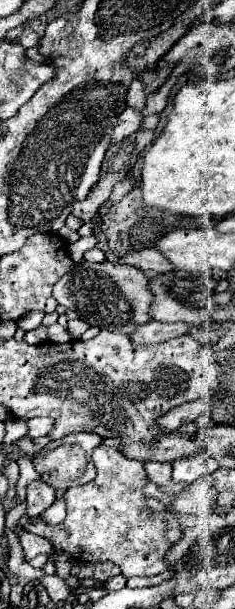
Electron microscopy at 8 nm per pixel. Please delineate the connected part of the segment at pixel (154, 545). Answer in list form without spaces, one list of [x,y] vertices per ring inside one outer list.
[[[99,445],[93,451],[93,463],[97,467],[97,477],[91,483],[69,487],[65,491],[67,501],[67,517],[59,525],[49,525],[43,521],[29,521],[23,525],[29,533],[45,537],[55,549],[69,553],[75,561],[111,561],[121,567],[123,577],[135,577],[135,575],[159,575],[169,569],[169,563],[165,559],[167,551],[181,539],[181,525],[179,521],[169,513],[155,513],[145,505],[145,479],[147,473],[143,469],[143,463],[137,459],[129,459],[121,455],[115,447]]]

